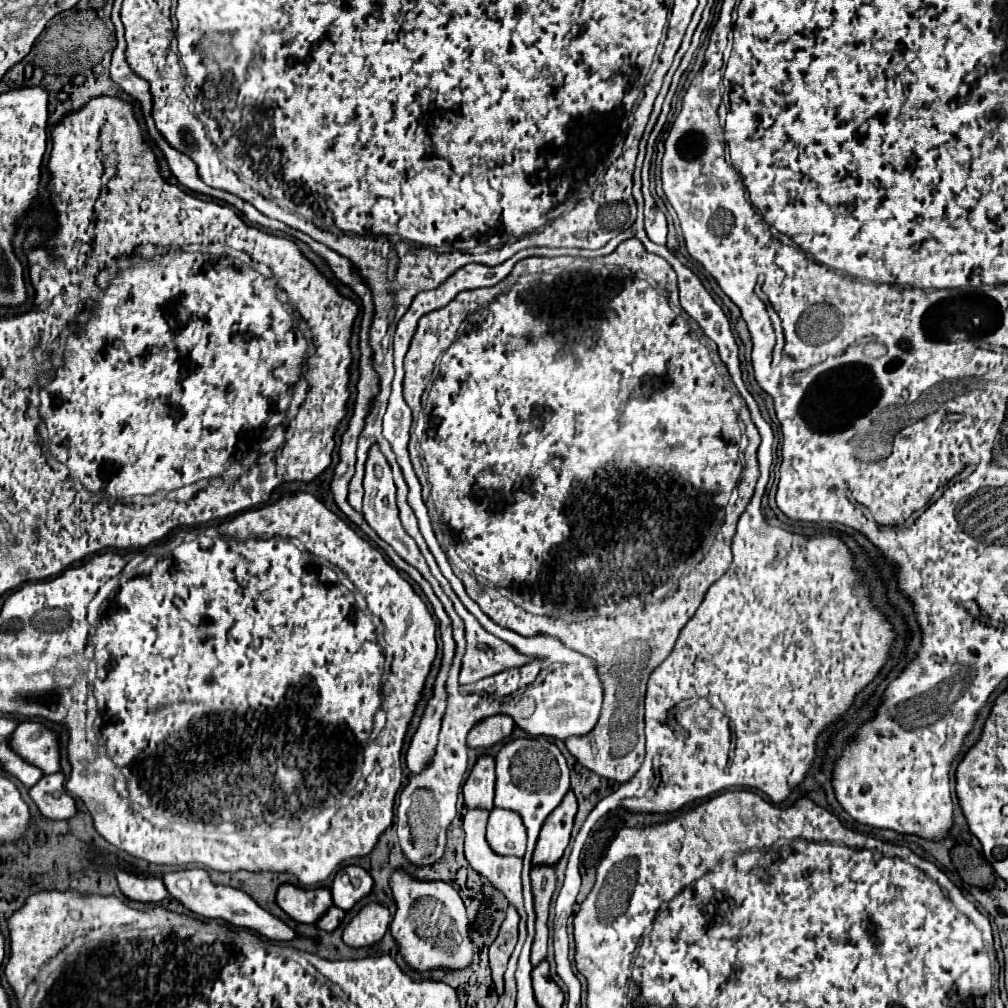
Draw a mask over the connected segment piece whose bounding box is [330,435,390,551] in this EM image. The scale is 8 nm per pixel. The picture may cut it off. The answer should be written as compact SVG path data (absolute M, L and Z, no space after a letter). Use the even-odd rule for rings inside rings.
M344 435L346 439L344 439L344 443L342 443L342 447L340 447L340 465L338 465L338 469L334 471L334 479L332 479L332 493L334 493L334 501L336 501L336 505L340 507L340 511L352 521L352 523L356 523L374 543L378 543L384 551L390 551L390 545L386 545L384 541L380 541L378 539L378 535L370 529L370 525L364 521L364 517L362 517L362 513L358 513L356 509L352 509L350 507L350 503L348 503L348 485L350 485L350 479L354 477L354 451L352 451L352 435Z

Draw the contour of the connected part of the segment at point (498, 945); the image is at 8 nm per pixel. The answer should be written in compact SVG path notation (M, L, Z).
M510 905L506 911L506 919L500 927L500 933L498 933L496 941L490 945L492 981L494 981L498 993L504 991L504 971L506 971L508 959L516 947L516 941L518 941L518 921L520 921L520 915L518 915L516 907Z

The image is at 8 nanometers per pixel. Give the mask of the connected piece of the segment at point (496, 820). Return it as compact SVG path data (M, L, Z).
M494 807L490 811L486 839L496 853L522 857L526 851L526 827L520 813Z

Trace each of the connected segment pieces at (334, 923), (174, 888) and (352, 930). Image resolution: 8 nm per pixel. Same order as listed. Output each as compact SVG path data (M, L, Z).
M332 905L332 907L316 921L316 927L318 927L318 929L324 929L324 931L334 931L334 929L338 927L338 923L342 921L342 917L344 917L344 911L342 911L340 907Z
M182 869L176 873L166 873L166 875L162 875L162 881L172 897L182 901L184 907L188 907L190 911L194 911L198 915L204 915L210 919L224 919L236 927L254 929L260 935L274 939L274 941L292 941L298 937L298 933L290 925L286 925L282 919L278 919L272 913L268 913L266 909L262 909L244 891L234 889L234 887L226 887L226 885L214 885L204 869Z
M380 903L364 905L358 915L344 927L342 941L350 947L374 945L388 929L390 911Z

